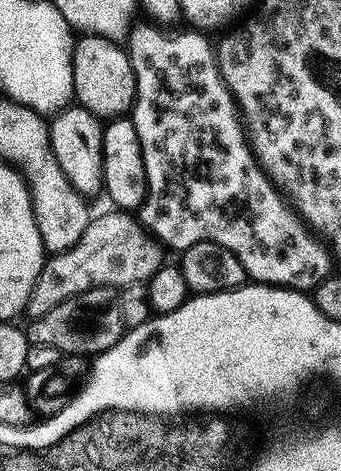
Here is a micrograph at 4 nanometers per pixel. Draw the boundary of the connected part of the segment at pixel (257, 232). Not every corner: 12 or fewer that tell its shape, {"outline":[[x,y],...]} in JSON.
{"outline":[[135,28],[142,225],[314,291],[284,199],[251,190],[202,33]]}

